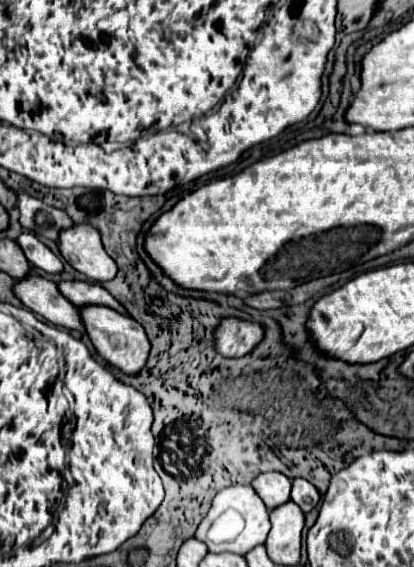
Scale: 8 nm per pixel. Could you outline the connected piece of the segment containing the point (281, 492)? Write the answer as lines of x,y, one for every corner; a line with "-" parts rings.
266,472
252,480
252,488
262,498
268,510
282,506
290,500
290,480
280,472

